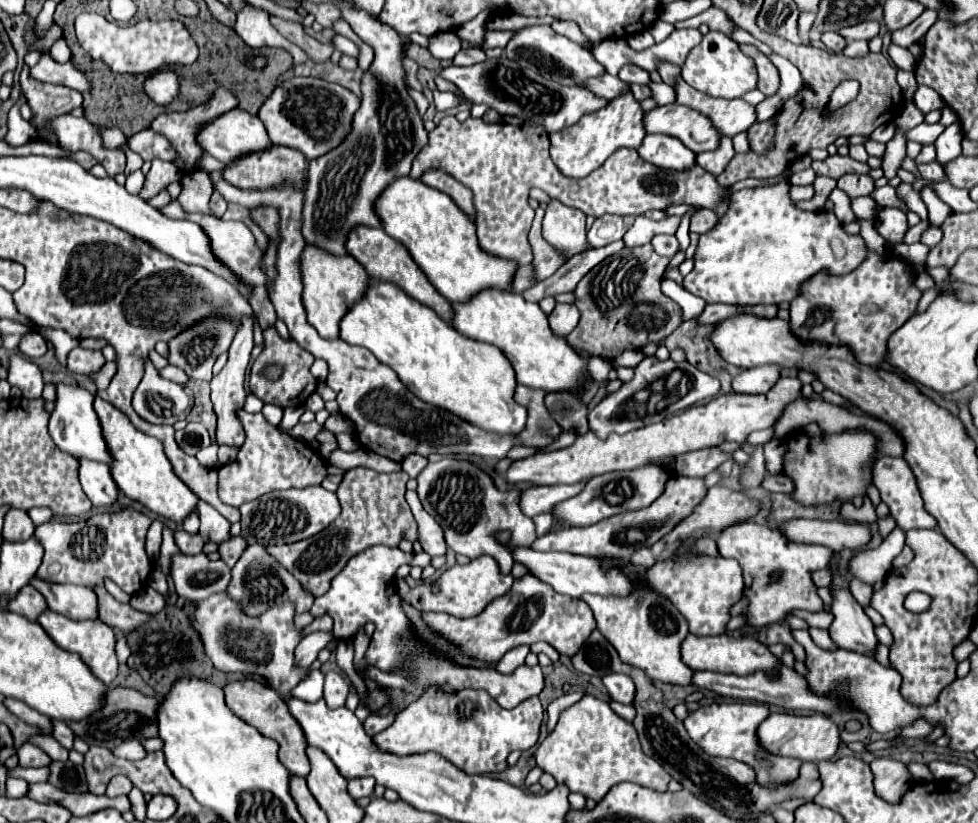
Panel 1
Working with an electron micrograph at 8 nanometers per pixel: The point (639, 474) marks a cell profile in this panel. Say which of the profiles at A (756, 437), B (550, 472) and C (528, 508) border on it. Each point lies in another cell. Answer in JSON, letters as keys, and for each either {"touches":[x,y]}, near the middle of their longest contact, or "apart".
{"A":"apart","B":{"touches":[620,470]},"C":{"touches":[572,497]}}

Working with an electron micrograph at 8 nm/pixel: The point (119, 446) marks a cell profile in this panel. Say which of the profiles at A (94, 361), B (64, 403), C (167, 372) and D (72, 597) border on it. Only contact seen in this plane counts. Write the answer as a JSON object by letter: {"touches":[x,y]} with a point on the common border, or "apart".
{"A":"apart","B":{"touches":[101,430]},"C":"apart","D":"apart"}

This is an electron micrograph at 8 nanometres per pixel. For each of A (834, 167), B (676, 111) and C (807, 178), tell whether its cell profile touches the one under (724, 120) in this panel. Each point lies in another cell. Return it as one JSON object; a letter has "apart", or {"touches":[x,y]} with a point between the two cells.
{"A":"apart","B":{"touches":[701,113]},"C":"apart"}

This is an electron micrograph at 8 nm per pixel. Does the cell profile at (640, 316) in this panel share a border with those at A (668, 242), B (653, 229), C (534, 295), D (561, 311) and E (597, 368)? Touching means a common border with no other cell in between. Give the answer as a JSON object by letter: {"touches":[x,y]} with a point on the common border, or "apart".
{"A":{"touches":[658,254]},"B":{"touches":[637,246]},"C":{"touches":[595,266]},"D":{"touches":[578,321]},"E":{"touches":[602,357]}}

